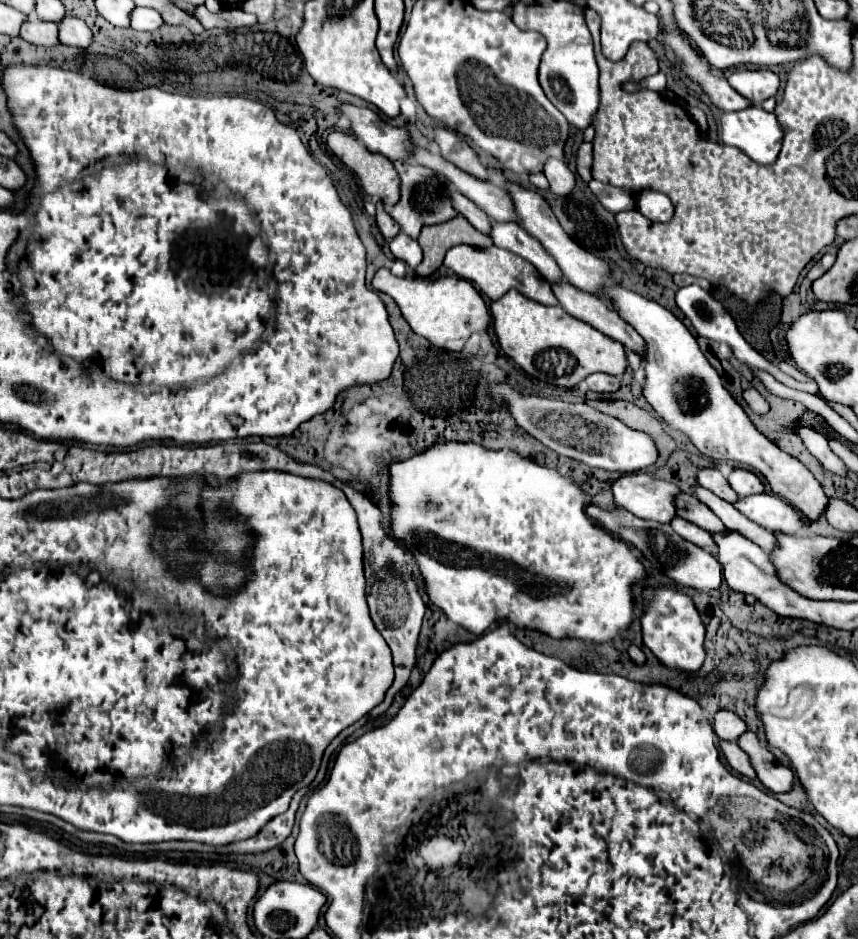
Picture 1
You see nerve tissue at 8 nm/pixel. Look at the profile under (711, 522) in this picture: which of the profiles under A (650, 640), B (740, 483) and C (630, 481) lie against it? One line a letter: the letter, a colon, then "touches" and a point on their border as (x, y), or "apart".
A: apart
B: apart
C: touches (675, 504)

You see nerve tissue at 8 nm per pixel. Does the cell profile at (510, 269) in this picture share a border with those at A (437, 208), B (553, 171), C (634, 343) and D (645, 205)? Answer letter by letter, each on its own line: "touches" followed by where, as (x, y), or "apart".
A: apart
B: apart
C: touches (555, 295)
D: apart

